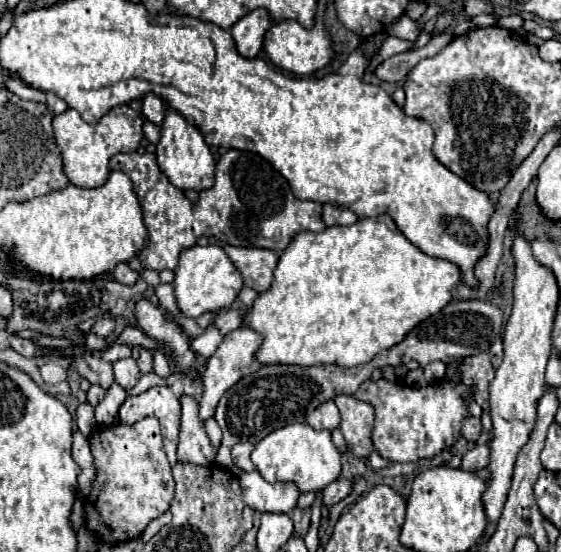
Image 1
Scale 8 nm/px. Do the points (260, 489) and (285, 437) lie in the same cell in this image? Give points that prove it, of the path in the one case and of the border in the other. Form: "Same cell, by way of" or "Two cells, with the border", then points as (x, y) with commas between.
Two cells, with the border (256, 470), (269, 483), (276, 483), (277, 481), (293, 482), (299, 487), (299, 491), (302, 494)

